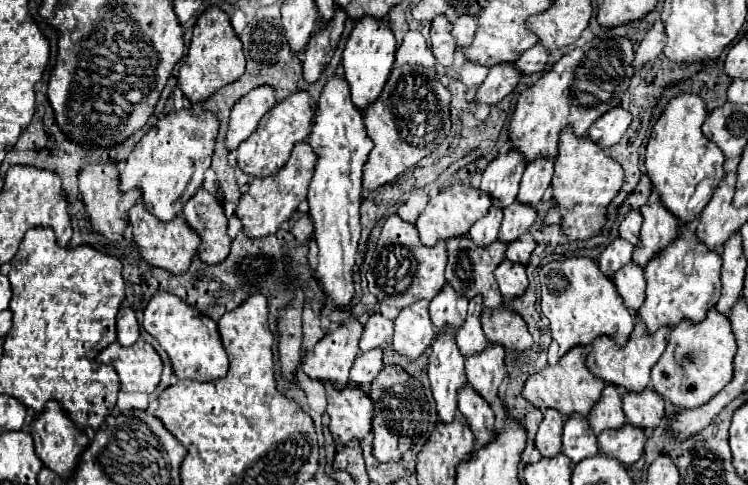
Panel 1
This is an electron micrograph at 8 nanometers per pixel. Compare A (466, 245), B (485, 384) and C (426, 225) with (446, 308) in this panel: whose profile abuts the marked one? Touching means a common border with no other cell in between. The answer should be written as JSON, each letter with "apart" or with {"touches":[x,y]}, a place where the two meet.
{"A":{"touches":[458,290]},"B":"apart","C":"apart"}

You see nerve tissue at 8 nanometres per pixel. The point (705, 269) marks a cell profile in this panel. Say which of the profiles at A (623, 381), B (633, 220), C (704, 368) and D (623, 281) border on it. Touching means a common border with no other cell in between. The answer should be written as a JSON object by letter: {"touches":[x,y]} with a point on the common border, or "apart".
{"A":{"touches":[647,328]},"B":"apart","C":{"touches":[694,321]},"D":{"touches":[645,289]}}

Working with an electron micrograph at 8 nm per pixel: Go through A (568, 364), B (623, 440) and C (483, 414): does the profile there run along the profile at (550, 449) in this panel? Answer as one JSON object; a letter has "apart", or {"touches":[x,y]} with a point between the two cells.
{"A":{"touches":[556,409]},"B":"apart","C":"apart"}

